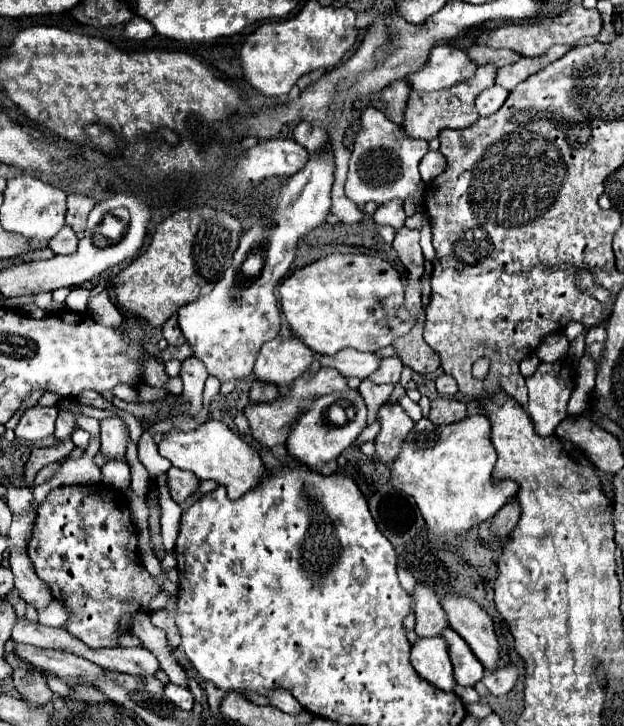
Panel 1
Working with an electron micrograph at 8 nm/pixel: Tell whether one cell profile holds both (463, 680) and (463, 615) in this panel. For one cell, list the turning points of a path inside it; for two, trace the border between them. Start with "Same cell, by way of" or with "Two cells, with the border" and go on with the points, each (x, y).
Two cells, with the border (450, 627), (468, 643), (471, 651), (475, 654), (475, 658), (478, 658), (484, 665), (486, 672)

